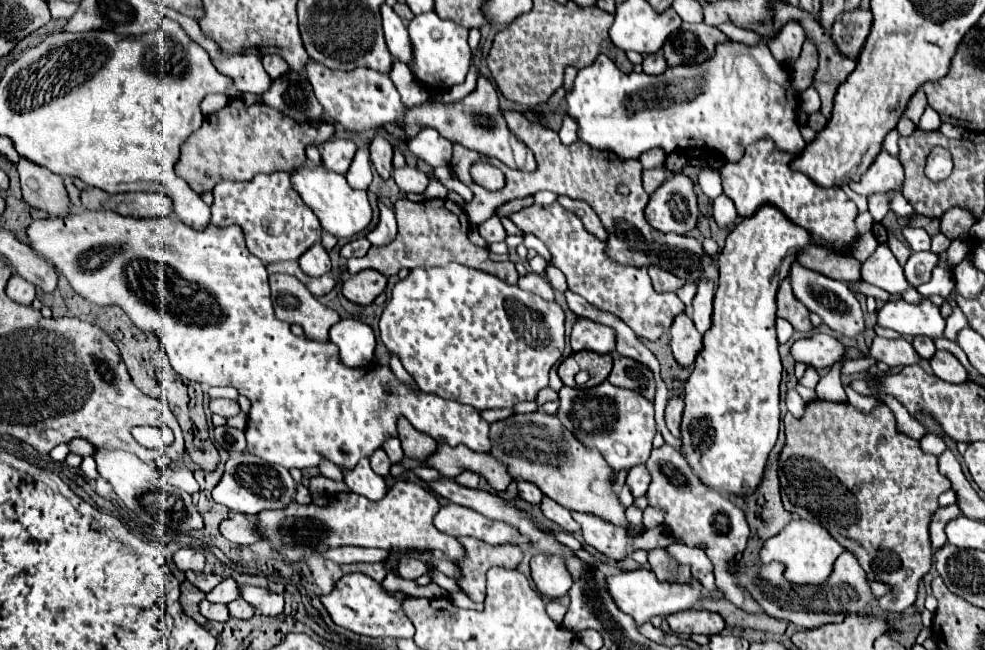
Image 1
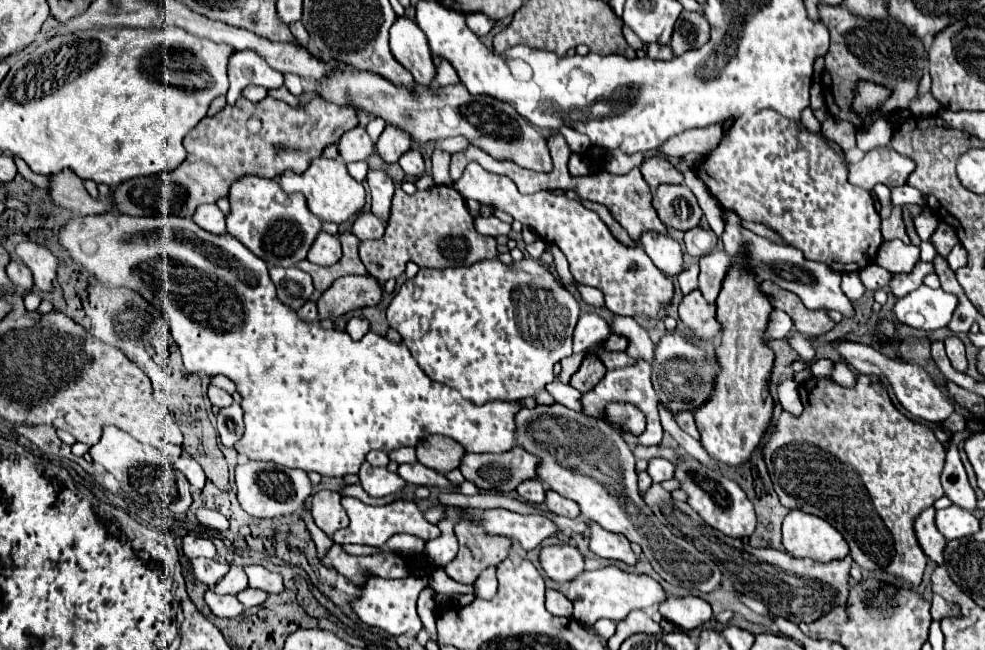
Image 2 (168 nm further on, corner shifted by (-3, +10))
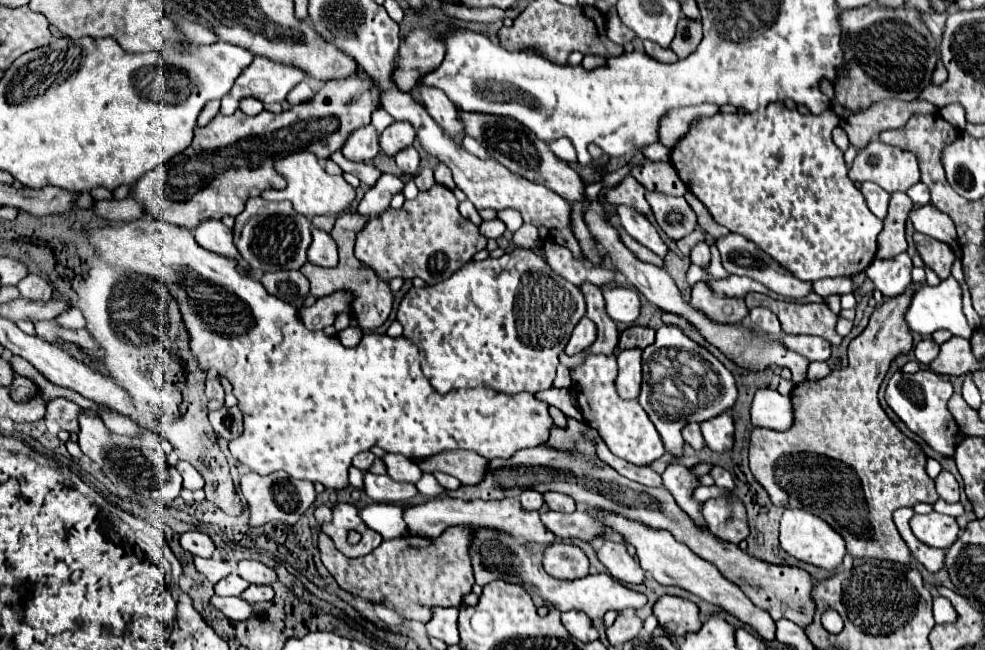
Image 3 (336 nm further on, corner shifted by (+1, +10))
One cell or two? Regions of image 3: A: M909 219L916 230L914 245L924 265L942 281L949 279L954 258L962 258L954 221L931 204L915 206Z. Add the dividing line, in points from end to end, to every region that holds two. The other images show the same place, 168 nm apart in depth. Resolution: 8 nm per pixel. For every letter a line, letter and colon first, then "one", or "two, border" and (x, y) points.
A: two, border (916, 232), (922, 232), (938, 241), (944, 242), (955, 256)

